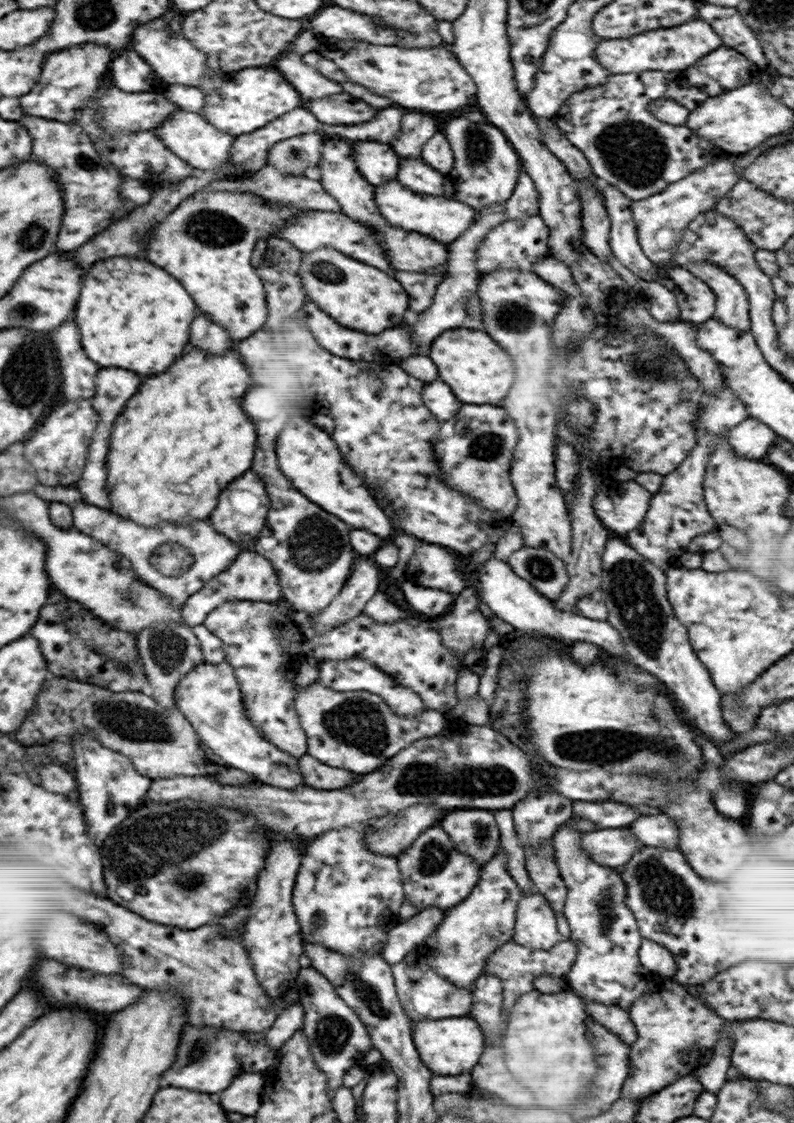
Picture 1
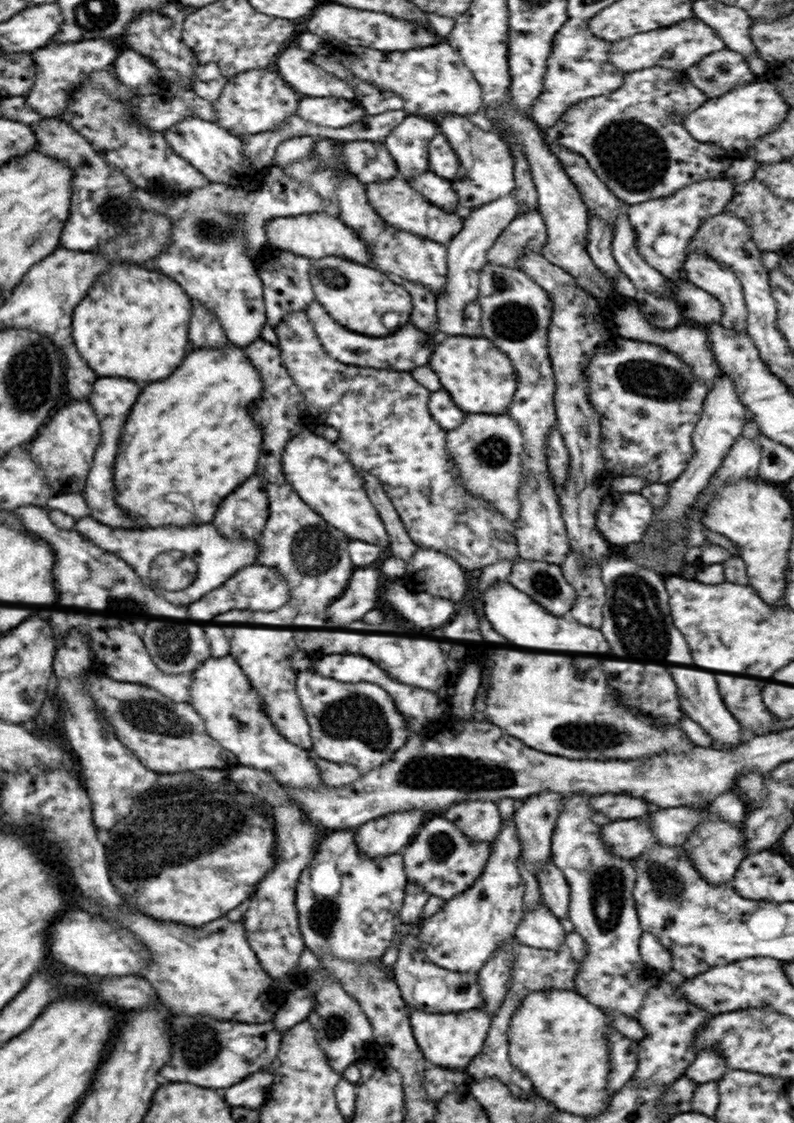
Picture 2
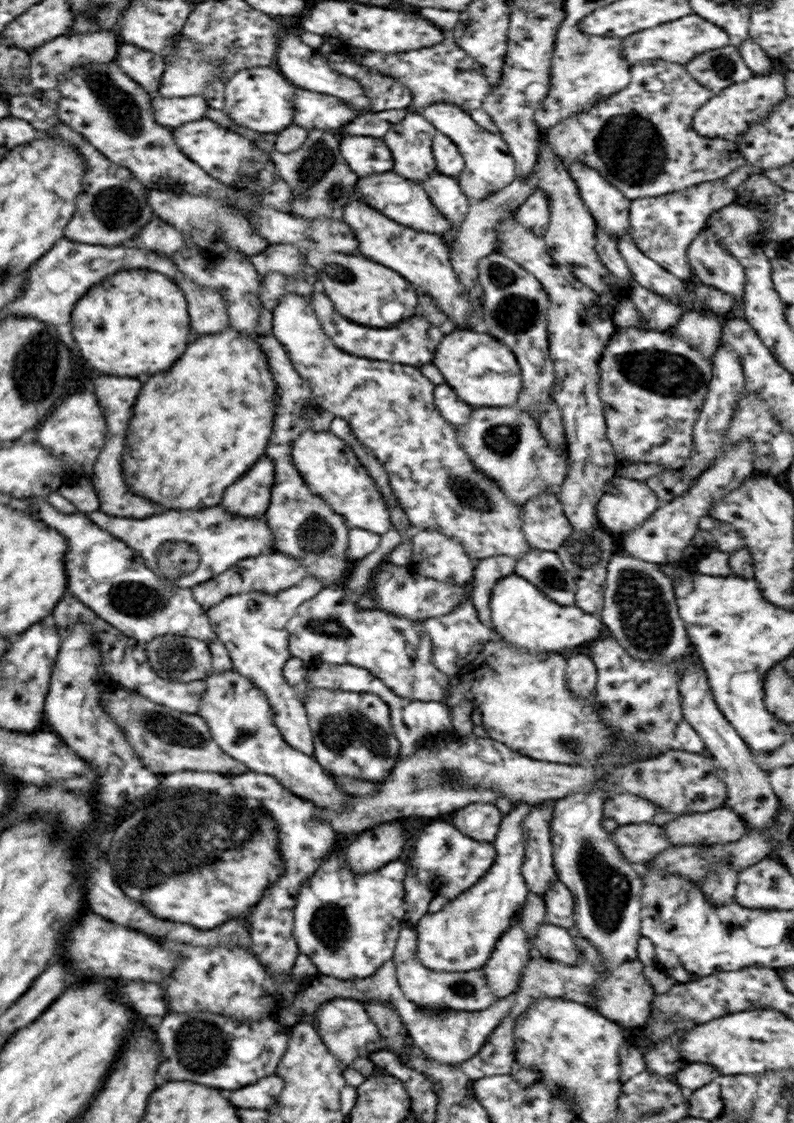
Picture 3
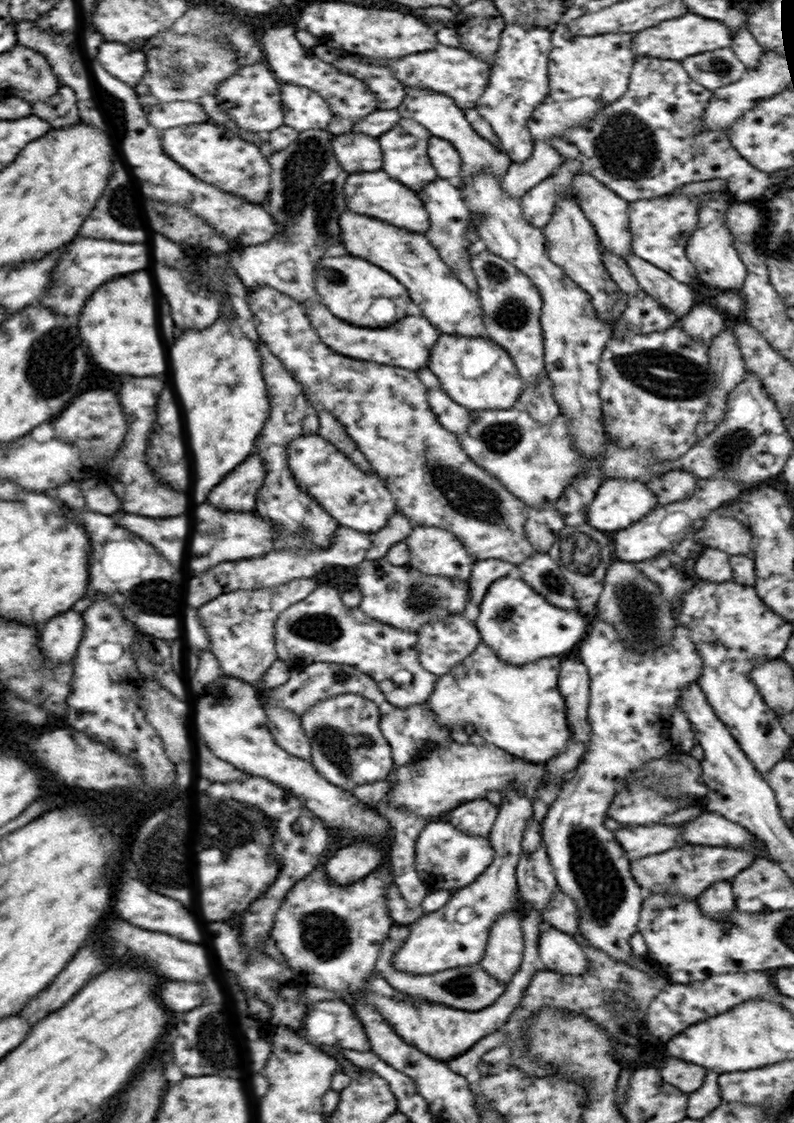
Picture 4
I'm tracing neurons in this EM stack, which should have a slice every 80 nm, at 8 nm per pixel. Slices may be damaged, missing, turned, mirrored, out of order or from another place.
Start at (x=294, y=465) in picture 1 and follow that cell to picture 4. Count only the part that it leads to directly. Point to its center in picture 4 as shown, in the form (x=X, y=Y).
(x=360, y=502)

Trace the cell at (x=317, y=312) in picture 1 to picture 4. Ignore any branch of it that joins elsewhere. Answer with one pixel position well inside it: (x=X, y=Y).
(x=406, y=344)

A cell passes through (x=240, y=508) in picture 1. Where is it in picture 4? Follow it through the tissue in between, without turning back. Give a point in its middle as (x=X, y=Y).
(x=238, y=493)

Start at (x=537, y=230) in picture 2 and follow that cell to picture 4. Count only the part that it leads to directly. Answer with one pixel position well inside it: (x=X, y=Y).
(x=651, y=143)

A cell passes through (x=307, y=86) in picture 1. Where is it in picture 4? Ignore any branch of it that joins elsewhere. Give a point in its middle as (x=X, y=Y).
(x=348, y=97)

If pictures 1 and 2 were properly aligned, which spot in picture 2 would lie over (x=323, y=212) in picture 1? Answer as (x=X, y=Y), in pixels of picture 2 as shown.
(x=323, y=216)

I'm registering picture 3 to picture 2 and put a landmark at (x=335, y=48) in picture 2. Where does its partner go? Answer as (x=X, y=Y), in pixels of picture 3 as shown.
(x=335, y=46)

